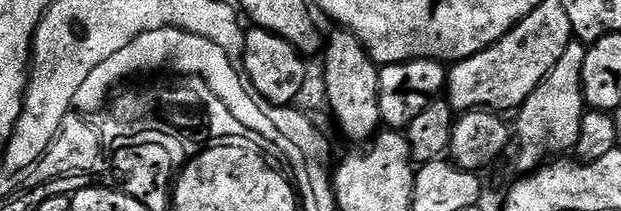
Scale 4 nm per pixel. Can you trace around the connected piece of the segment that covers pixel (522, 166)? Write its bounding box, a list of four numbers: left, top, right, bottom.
[513,41,587,173]

